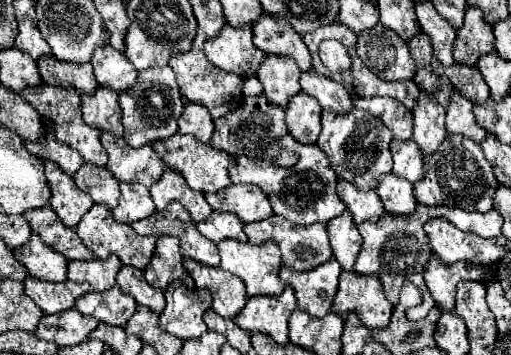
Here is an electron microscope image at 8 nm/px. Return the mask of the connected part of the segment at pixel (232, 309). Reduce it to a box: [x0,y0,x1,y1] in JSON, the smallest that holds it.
[184,259,246,319]

